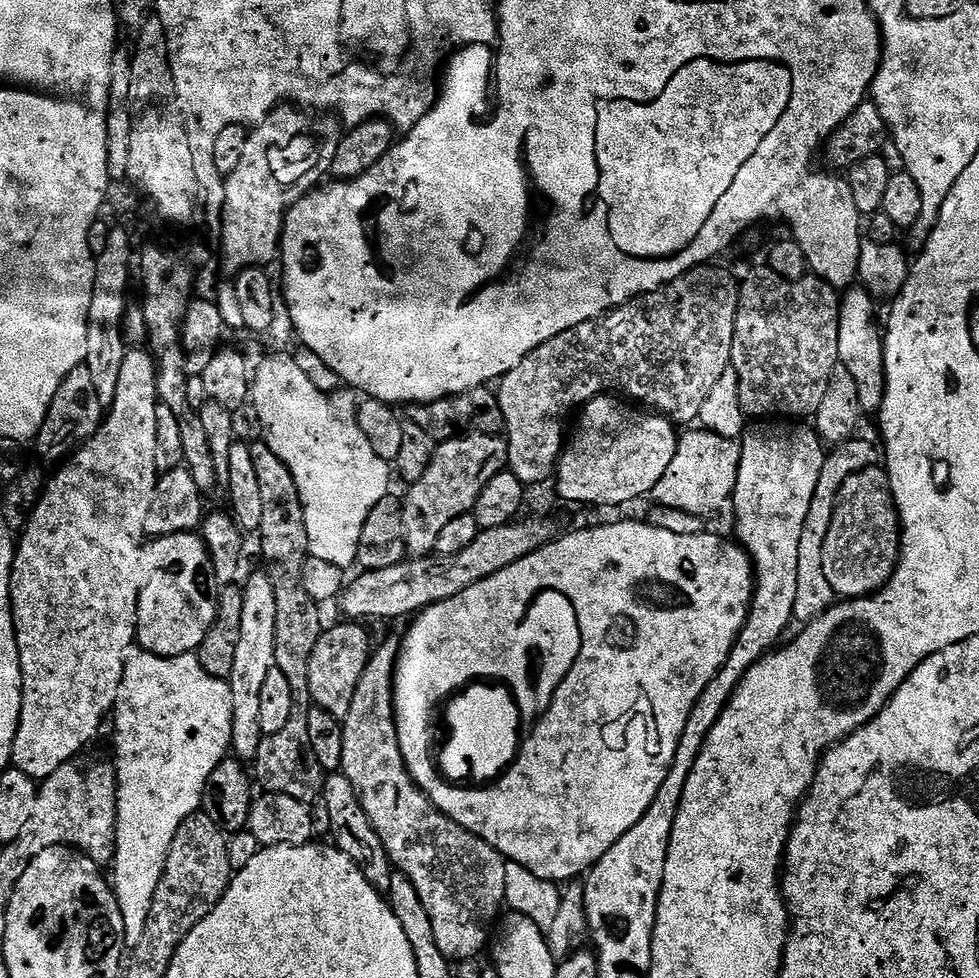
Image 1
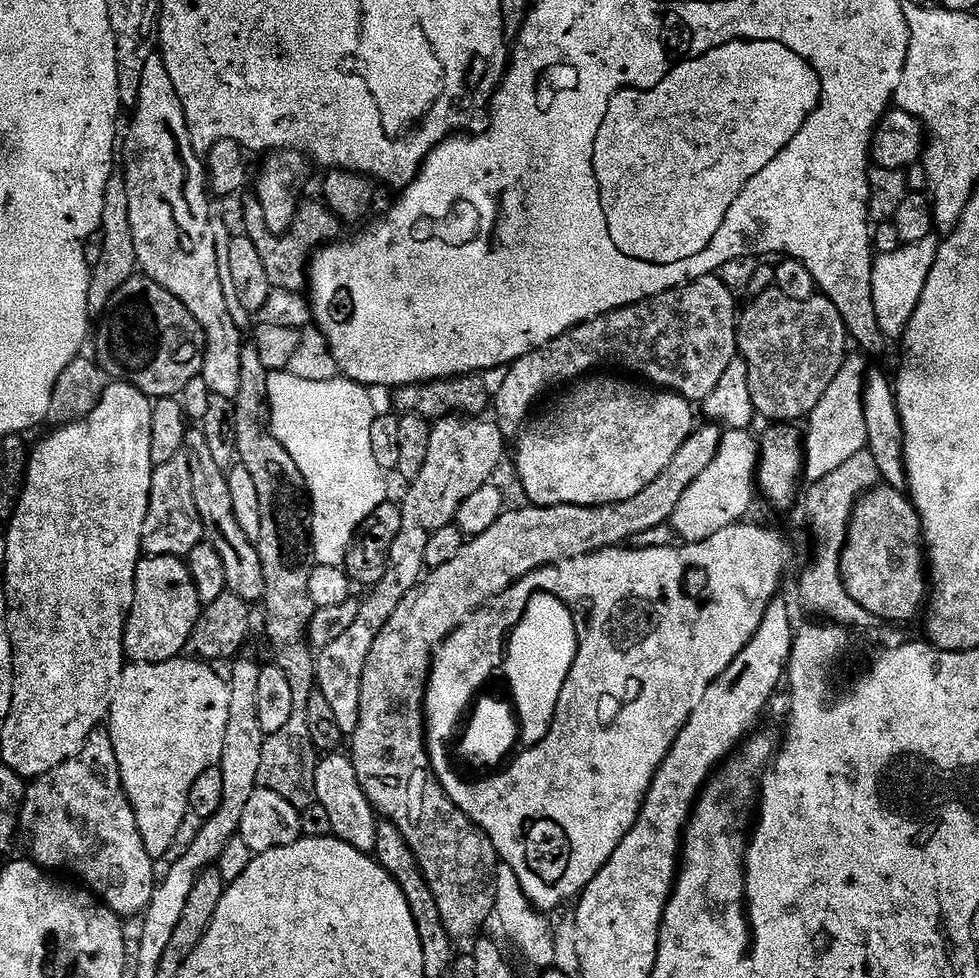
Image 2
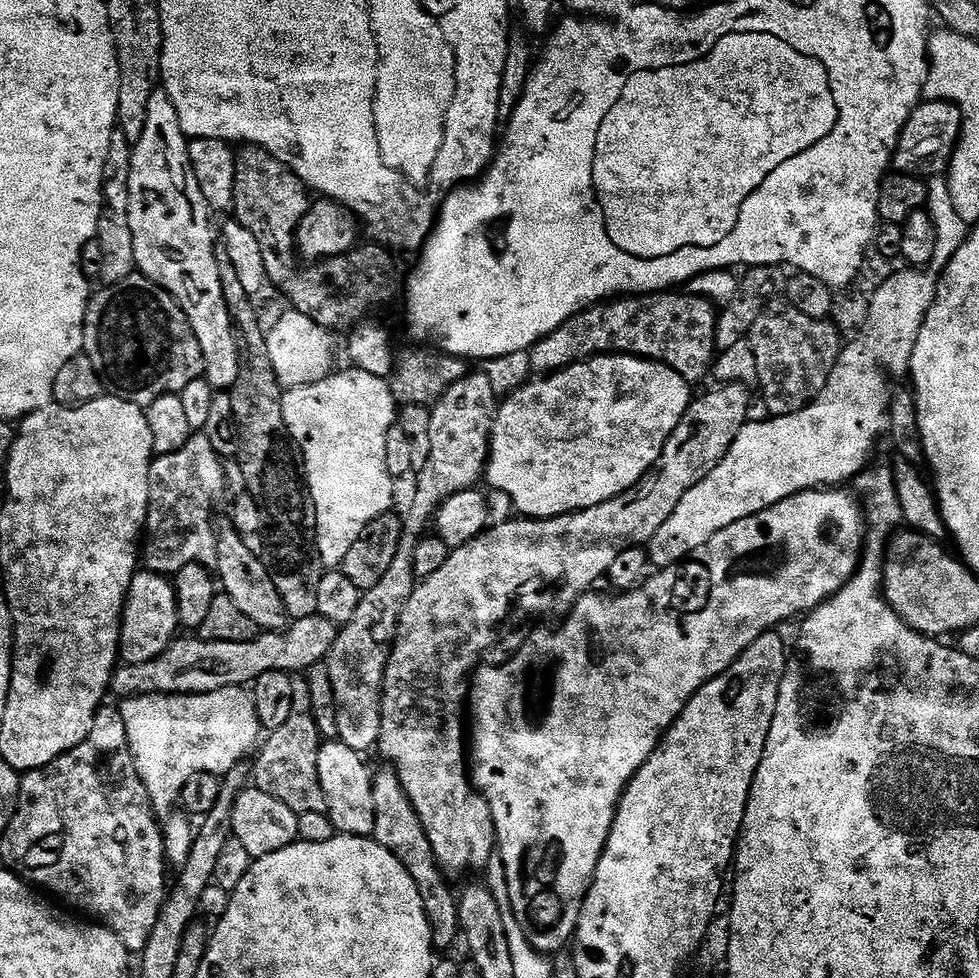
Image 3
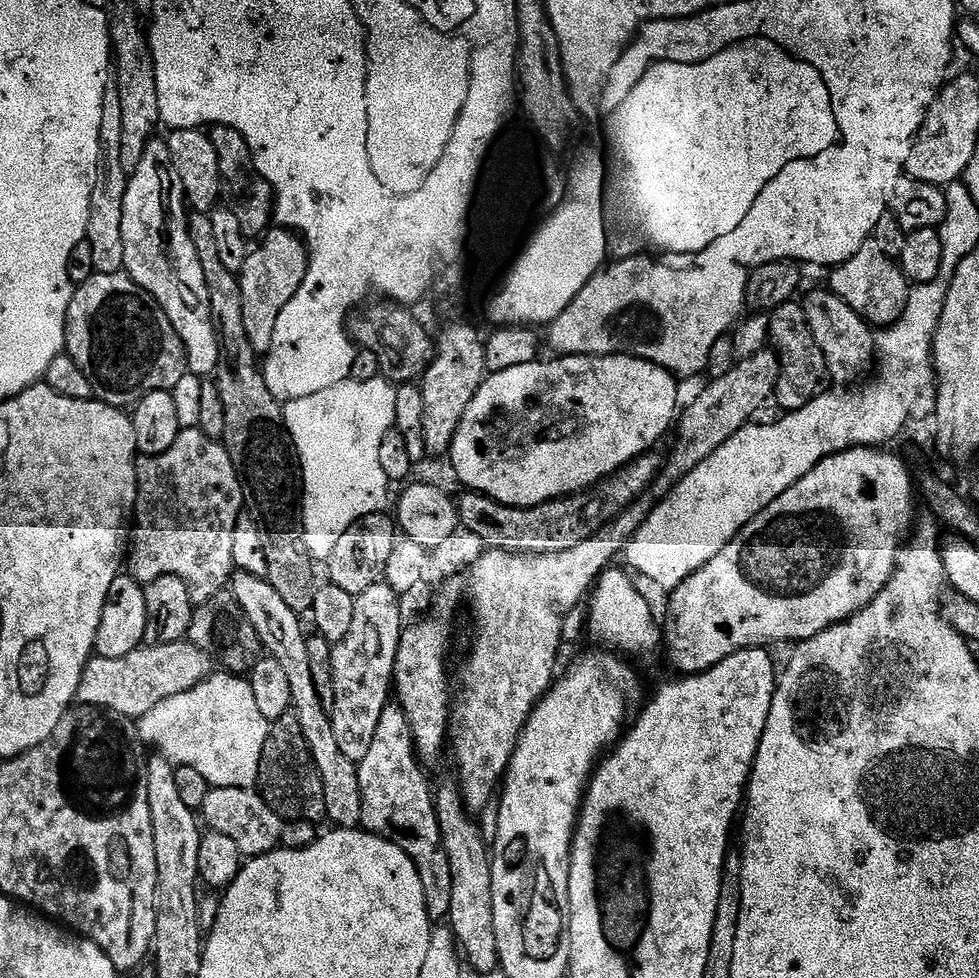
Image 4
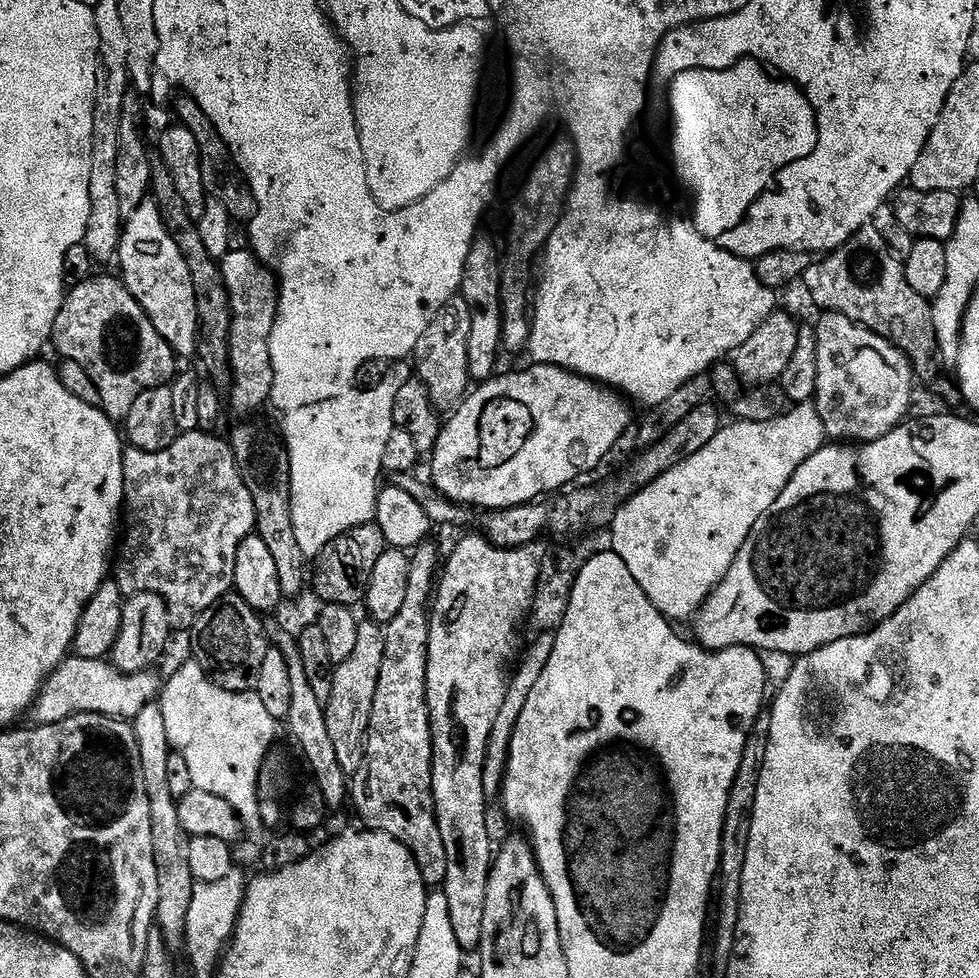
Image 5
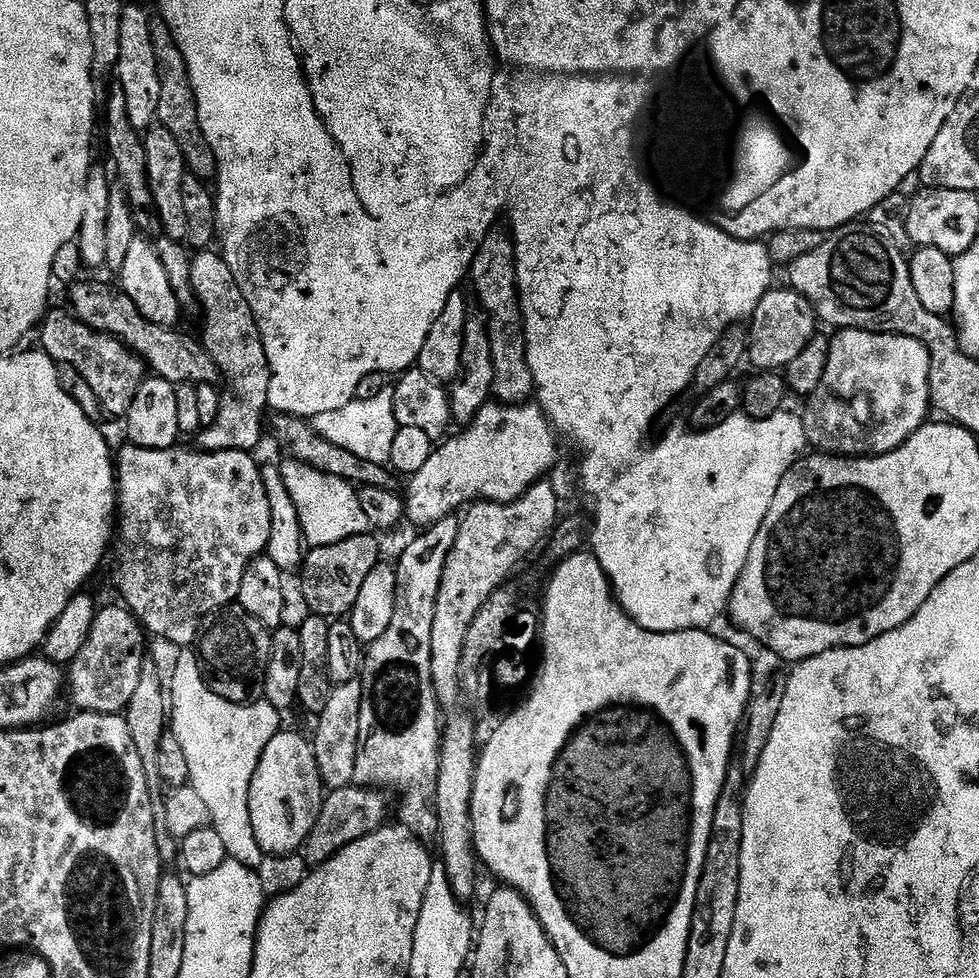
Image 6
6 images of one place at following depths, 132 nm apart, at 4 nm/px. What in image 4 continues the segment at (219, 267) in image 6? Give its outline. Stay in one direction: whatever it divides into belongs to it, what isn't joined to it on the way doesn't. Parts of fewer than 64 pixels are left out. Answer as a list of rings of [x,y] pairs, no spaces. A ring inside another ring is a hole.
[[[279,226],[269,227],[257,244],[260,245],[257,248],[255,245],[249,251],[244,268],[238,273],[238,279],[242,290],[242,322],[246,325],[246,338],[250,338],[250,346],[257,354],[266,354],[274,338],[274,326],[278,326],[278,314],[286,310],[286,302],[290,302],[290,298],[298,294],[298,286],[304,284],[308,273],[308,250],[304,246],[304,241],[295,232]]]

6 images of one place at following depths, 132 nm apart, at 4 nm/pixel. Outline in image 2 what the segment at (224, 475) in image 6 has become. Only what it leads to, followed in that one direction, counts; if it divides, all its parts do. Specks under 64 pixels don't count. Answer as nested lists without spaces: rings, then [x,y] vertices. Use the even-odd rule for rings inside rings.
[[[181,454],[170,458],[170,462],[155,465],[150,488],[150,506],[146,514],[146,526],[142,532],[142,549],[148,556],[179,556],[184,558],[194,550],[194,546],[205,543],[206,529],[198,512],[198,506],[195,505],[193,463],[194,460],[191,455]]]

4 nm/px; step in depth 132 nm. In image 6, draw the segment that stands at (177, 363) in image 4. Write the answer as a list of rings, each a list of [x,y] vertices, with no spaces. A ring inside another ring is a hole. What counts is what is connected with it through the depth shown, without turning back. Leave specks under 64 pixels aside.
[[[52,310],[45,315],[38,328],[39,347],[57,364],[74,366],[74,370],[78,370],[78,374],[82,374],[82,378],[90,382],[90,390],[98,394],[98,402],[109,417],[127,417],[134,402],[134,394],[146,378],[144,361],[131,352],[121,340],[104,332],[96,332],[67,311],[64,312]]]

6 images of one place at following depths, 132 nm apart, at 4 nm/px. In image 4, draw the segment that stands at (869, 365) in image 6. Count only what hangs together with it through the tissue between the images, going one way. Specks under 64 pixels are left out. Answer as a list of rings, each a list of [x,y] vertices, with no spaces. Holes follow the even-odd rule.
[[[827,287],[814,289],[802,300],[802,307],[806,322],[814,334],[814,342],[818,342],[824,355],[828,367],[827,375],[831,379],[833,376],[840,386],[852,386],[863,381],[864,367],[873,363],[876,355],[876,336],[868,321],[850,310],[850,306],[846,306],[846,302],[842,302],[842,298],[835,296]]]

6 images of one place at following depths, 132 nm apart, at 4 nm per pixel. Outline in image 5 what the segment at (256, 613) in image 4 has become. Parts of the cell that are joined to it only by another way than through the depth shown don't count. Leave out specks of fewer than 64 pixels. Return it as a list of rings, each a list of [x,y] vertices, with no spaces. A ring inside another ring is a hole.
[[[276,630],[271,633],[270,640],[275,648],[282,650],[282,654],[286,658],[286,666],[290,670],[291,701],[286,727],[292,731],[292,736],[296,739],[301,754],[308,759],[308,764],[312,767],[312,776],[316,779],[313,780],[314,786],[322,794],[328,809],[343,809],[340,807],[346,804],[350,796],[350,780],[342,770],[342,766],[338,766],[338,758],[334,754],[334,742],[331,741],[330,729],[326,726],[326,714],[324,713],[326,706],[322,702],[318,702],[314,689],[306,678],[306,669],[302,667],[297,637]]]

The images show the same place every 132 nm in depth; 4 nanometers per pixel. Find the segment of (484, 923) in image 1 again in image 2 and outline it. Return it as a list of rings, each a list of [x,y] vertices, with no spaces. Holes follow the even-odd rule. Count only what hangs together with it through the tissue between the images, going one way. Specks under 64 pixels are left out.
[[[701,423],[690,434],[690,438],[686,438],[678,454],[674,454],[674,462],[670,462],[670,466],[666,466],[666,470],[662,470],[662,474],[658,474],[658,478],[650,482],[642,494],[634,494],[634,498],[626,498],[626,502],[595,504],[593,508],[573,504],[549,508],[509,507],[498,518],[498,522],[490,526],[490,530],[471,537],[451,562],[431,569],[416,588],[410,590],[402,602],[398,602],[398,610],[390,614],[390,622],[382,626],[382,634],[378,634],[374,646],[370,648],[370,658],[366,658],[366,670],[362,674],[358,726],[350,733],[350,759],[358,774],[358,782],[373,808],[387,823],[399,830],[410,850],[414,850],[418,866],[430,886],[430,894],[434,894],[438,902],[438,914],[442,914],[442,922],[453,941],[460,942],[472,935],[475,937],[475,932],[488,919],[493,919],[498,857],[488,835],[449,798],[440,785],[440,779],[432,771],[426,739],[425,697],[428,695],[428,676],[432,673],[432,662],[438,649],[473,612],[491,605],[497,596],[534,570],[545,568],[547,564],[560,564],[588,552],[599,552],[601,548],[615,548],[631,541],[628,540],[631,536],[640,536],[663,524],[665,527],[671,521],[674,510],[678,510],[682,494],[690,490],[694,478],[698,478],[698,474],[702,474],[702,470],[714,462],[721,435],[721,429],[715,423]]]

